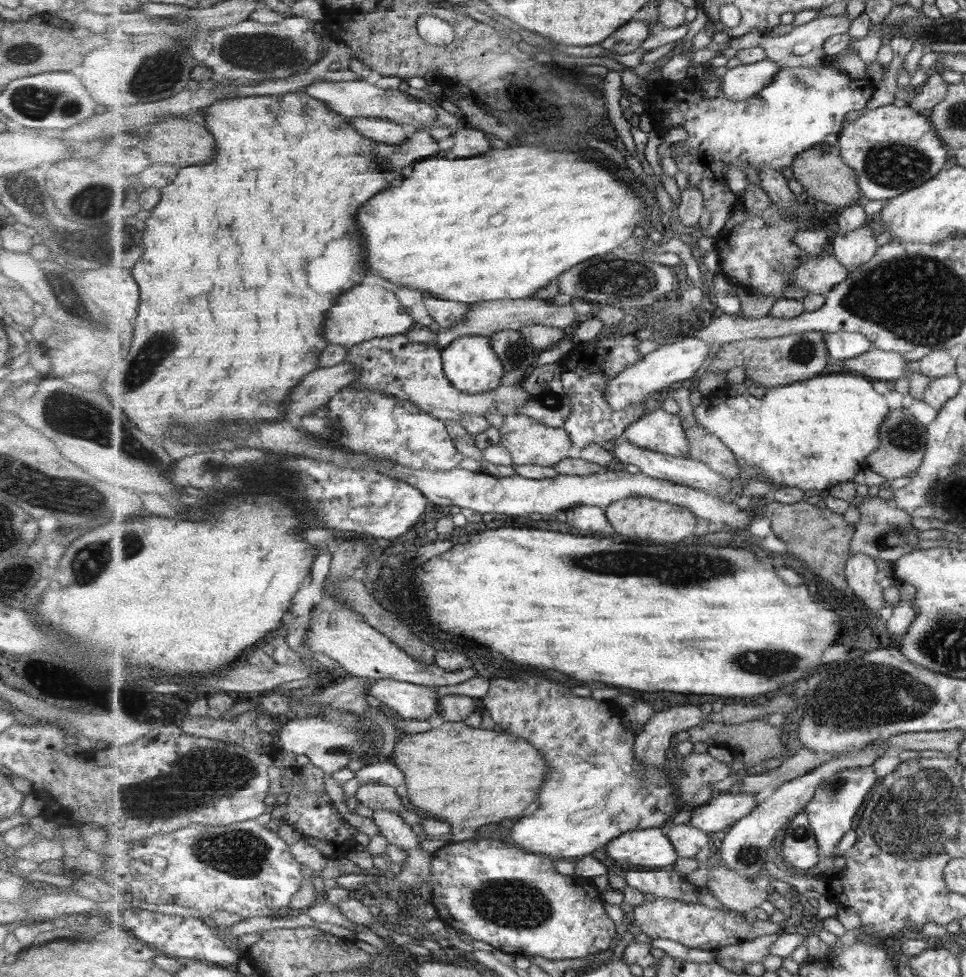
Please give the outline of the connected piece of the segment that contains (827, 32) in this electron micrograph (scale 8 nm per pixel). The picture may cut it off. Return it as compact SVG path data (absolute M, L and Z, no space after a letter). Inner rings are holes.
M845 11L840 15L818 15L812 21L793 28L789 33L781 36L768 36L762 32L752 32L742 37L732 37L729 44L738 52L751 47L762 46L767 52L767 59L777 62L782 68L808 67L814 68L820 66L827 57L824 44L828 38L837 34L847 34L851 28L851 18Z

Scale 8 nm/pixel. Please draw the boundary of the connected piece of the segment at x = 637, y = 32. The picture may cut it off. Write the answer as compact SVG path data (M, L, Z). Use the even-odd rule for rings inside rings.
M641 19L635 20L619 28L617 32L604 40L600 46L611 54L631 54L631 52L639 50L649 36L648 24Z

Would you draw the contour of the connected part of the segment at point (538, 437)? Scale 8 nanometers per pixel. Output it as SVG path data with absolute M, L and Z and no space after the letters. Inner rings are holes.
M523 414L508 415L499 429L499 445L507 448L512 454L515 466L535 464L538 466L557 466L561 461L567 460L573 448L572 439L564 428L545 426L533 418Z

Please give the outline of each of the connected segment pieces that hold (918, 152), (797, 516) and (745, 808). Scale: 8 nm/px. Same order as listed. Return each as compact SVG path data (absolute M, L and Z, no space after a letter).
M909 104L904 107L881 106L881 108L863 113L859 118L845 125L838 135L836 146L839 146L840 155L844 161L858 172L864 200L871 201L887 202L924 185L945 169L947 156L949 156L949 148L943 138L937 134L931 119L921 115L917 110L913 110Z
M805 500L791 503L788 507L780 505L767 512L771 529L783 542L787 542L789 552L800 556L814 574L818 574L829 584L837 588L847 588L845 574L847 561L851 556L851 542L855 538L856 525L849 524L844 515L833 512L830 508L817 508Z
M724 793L712 798L707 805L696 807L691 812L690 823L699 830L727 832L745 815L751 814L762 796L757 794Z

